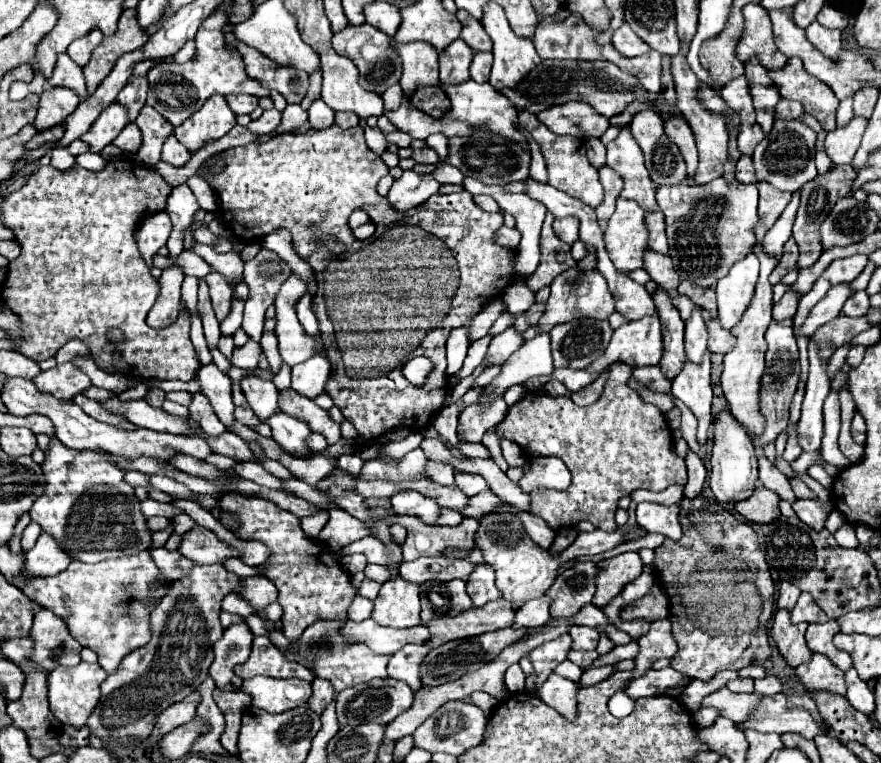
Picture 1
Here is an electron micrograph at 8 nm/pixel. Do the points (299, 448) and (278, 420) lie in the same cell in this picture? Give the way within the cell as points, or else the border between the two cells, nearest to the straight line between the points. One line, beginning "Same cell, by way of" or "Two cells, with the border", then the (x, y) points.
Same cell, by way of (287, 442)

